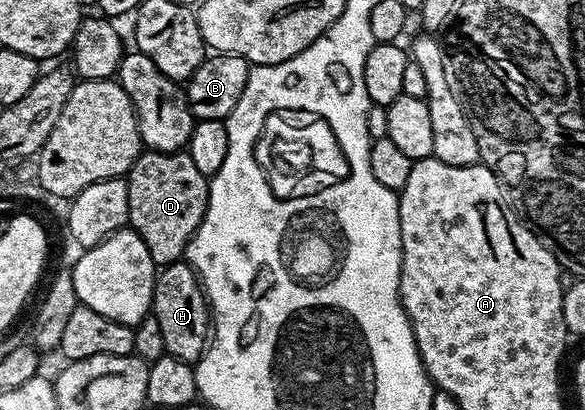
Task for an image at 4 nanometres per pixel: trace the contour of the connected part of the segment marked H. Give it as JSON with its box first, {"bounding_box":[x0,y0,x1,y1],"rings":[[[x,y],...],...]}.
{"bounding_box":[151,259,211,363],"rings":[[[182,259],[174,263],[174,265],[164,266],[158,272],[153,284],[153,308],[151,315],[155,319],[159,319],[159,327],[163,330],[165,352],[168,356],[177,357],[180,361],[190,363],[196,363],[201,360],[207,348],[207,342],[211,337],[211,314],[209,312],[207,294],[202,282],[198,280],[198,273],[189,266],[188,261]]]}

